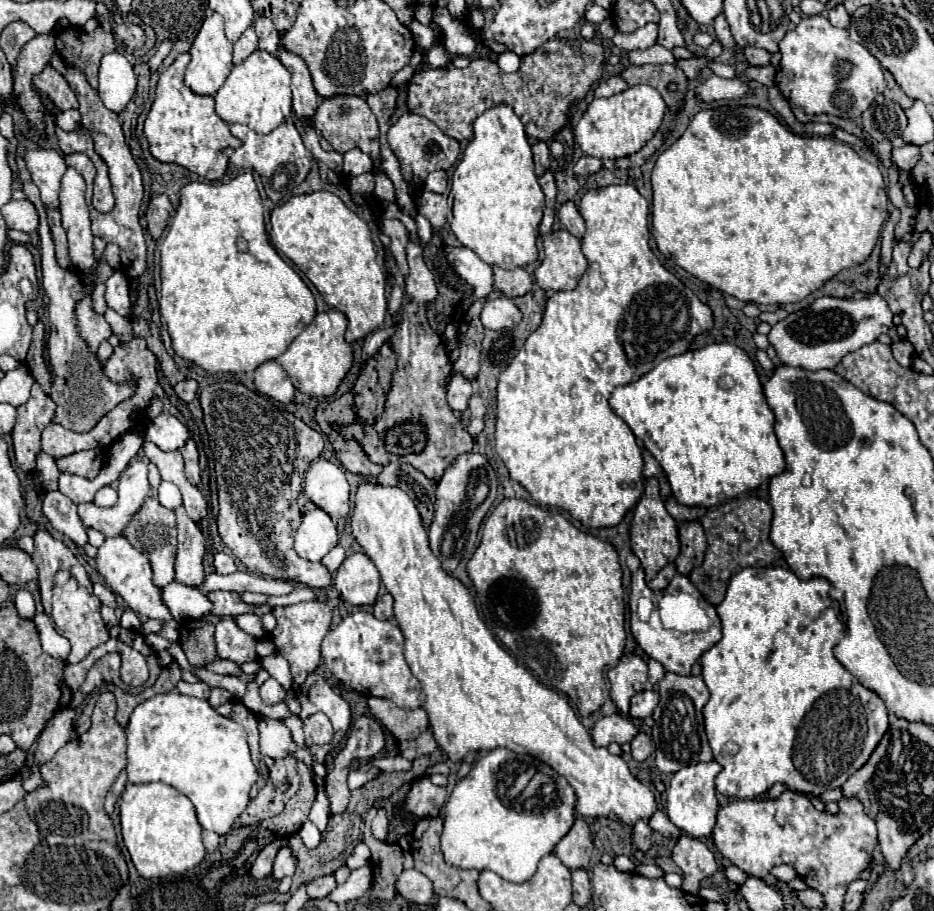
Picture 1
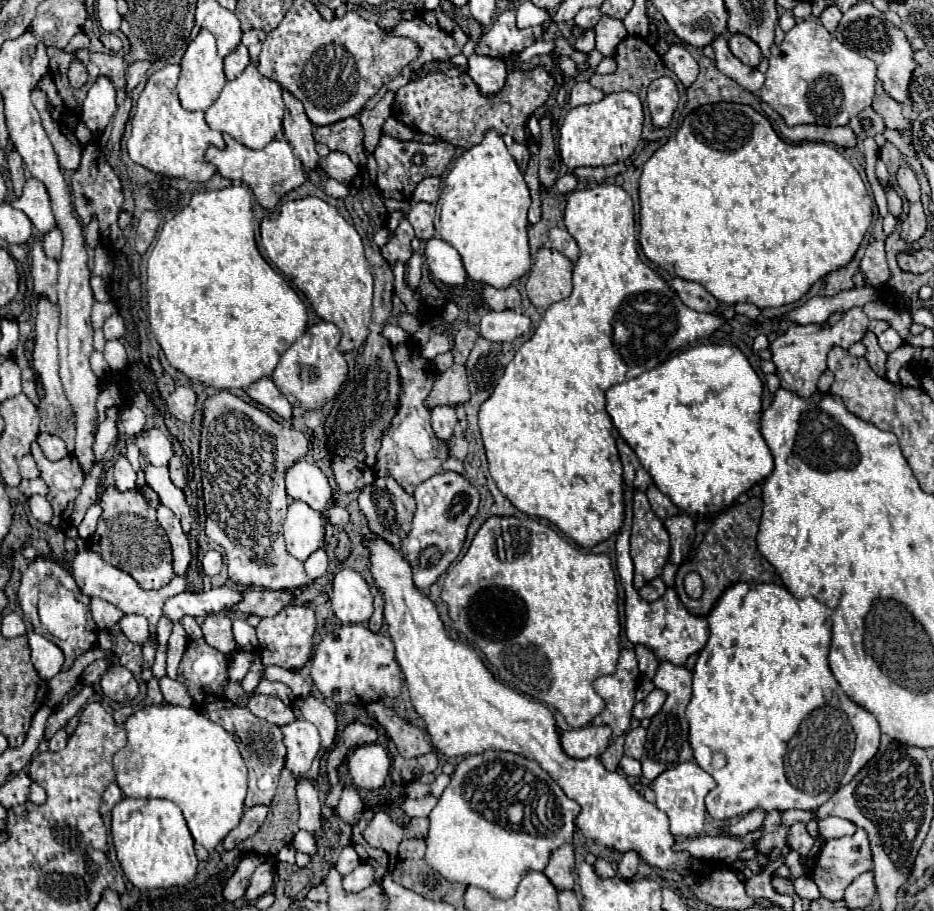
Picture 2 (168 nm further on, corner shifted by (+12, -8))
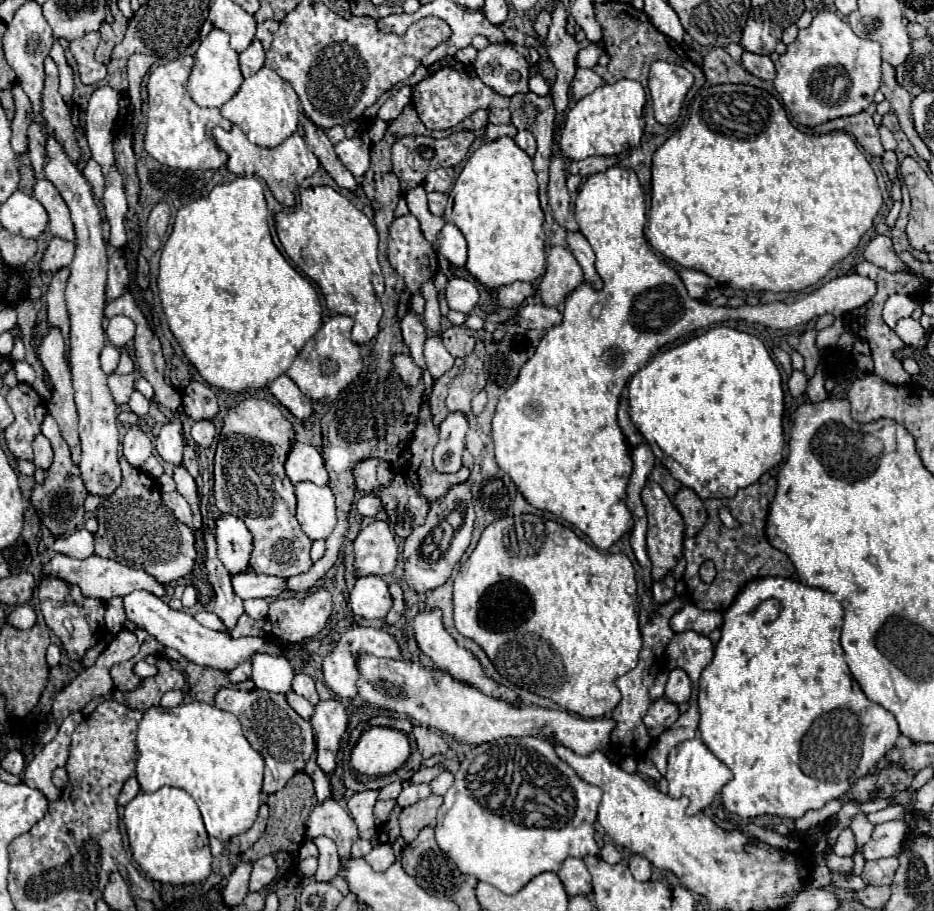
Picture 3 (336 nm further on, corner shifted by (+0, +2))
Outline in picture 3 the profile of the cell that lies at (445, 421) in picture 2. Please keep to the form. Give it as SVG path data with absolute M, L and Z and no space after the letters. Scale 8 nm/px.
M448 414L440 424L440 440L434 448L434 468L440 474L454 474L462 468L468 420L462 414Z

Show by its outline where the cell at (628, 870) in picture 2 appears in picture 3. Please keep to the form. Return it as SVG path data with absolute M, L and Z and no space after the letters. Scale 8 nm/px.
M632 856L632 860L630 860L630 872L632 872L632 876L638 880L638 882L646 882L646 880L650 880L650 876L652 876L652 864L646 860L646 858L642 858L642 856Z

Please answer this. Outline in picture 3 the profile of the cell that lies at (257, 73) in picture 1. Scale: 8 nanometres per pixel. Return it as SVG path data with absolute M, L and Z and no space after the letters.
M264 66L254 76L242 82L238 94L230 102L226 102L220 112L226 120L240 126L240 130L248 136L252 144L262 148L276 148L296 132L300 118L300 102L290 82L282 80L272 68Z

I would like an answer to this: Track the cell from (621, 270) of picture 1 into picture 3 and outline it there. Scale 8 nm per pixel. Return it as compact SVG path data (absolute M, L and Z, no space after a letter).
M610 166L606 172L588 176L578 192L574 216L580 232L586 236L596 254L596 270L604 280L604 290L592 290L588 284L582 284L572 294L568 294L562 324L550 328L544 334L536 348L536 354L520 368L518 380L500 396L492 420L492 438L496 446L498 466L512 478L516 488L532 506L548 510L558 518L570 522L580 532L584 532L594 542L594 546L608 550L622 538L624 532L634 526L632 516L626 508L626 484L632 472L632 458L628 442L616 420L616 408L626 380L634 372L638 372L640 366L646 366L646 362L658 348L698 328L706 328L728 318L740 318L748 322L760 322L768 328L778 330L806 324L814 316L826 312L842 316L848 310L864 306L876 294L876 282L862 278L860 274L850 274L830 280L828 284L794 304L772 302L742 308L714 308L690 298L678 274L650 250L644 238L644 190L634 170Z

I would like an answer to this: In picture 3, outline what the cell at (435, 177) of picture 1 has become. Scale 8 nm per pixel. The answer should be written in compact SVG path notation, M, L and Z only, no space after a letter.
M438 168L428 172L424 180L426 192L448 192L454 184L454 170L452 168Z

